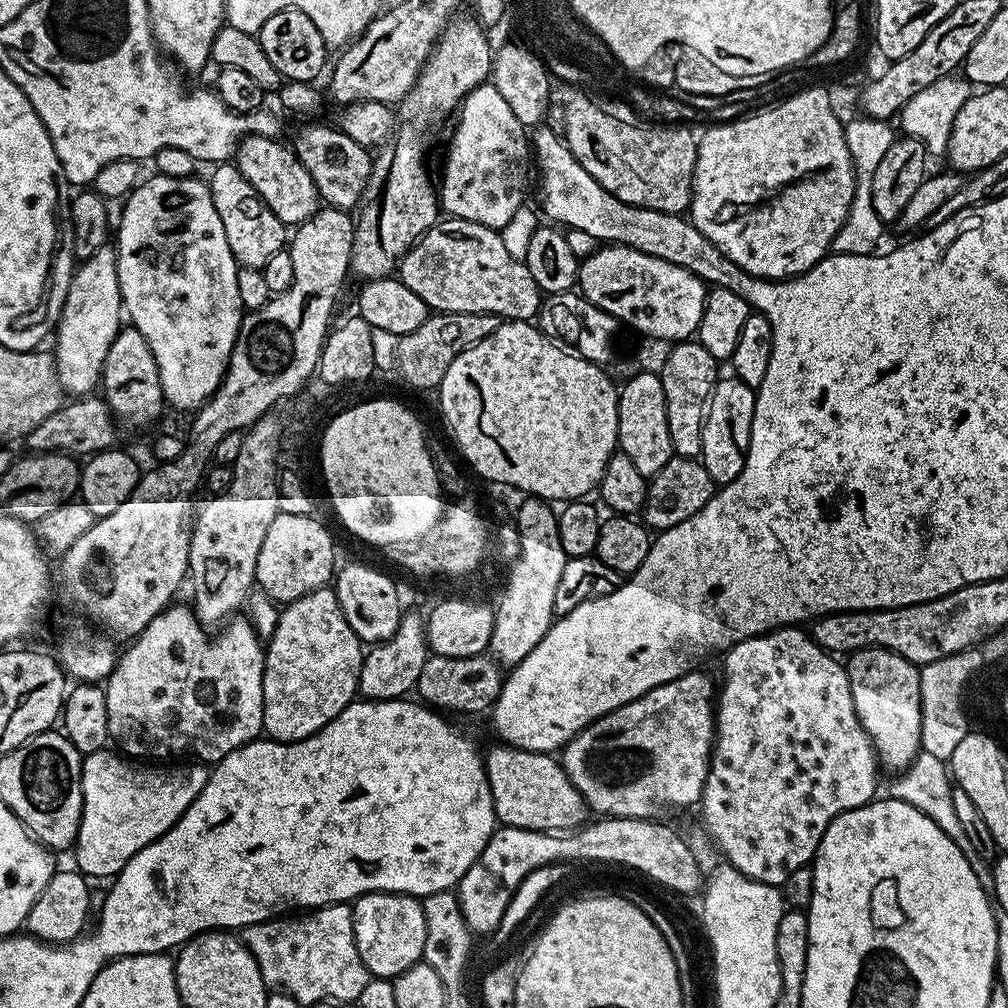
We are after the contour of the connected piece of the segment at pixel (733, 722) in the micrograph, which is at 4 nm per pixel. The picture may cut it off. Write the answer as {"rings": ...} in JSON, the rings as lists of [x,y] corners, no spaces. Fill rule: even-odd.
{"rings":[[[781,626],[772,629],[771,632],[763,632],[761,636],[752,636],[749,640],[743,640],[733,648],[729,648],[723,653],[722,660],[724,660],[724,685],[722,683],[719,685],[718,695],[714,701],[716,738],[712,741],[712,758],[708,762],[708,773],[700,795],[698,811],[704,819],[704,828],[708,831],[709,838],[716,843],[717,850],[724,855],[721,857],[727,863],[733,864],[739,872],[746,874],[746,878],[763,884],[783,886],[790,878],[790,874],[794,874],[794,870],[811,865],[822,842],[822,834],[826,834],[826,826],[830,826],[830,822],[834,822],[838,814],[872,803],[877,795],[876,752],[856,716],[847,667],[841,661],[839,664],[836,661],[839,659],[833,653],[825,652],[823,648],[818,647],[816,641],[803,627]]]}

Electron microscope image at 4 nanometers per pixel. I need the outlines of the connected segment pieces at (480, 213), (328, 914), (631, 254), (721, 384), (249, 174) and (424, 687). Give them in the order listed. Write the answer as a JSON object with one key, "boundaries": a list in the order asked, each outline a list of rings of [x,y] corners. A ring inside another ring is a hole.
{"boundaries":[[[[491,82],[480,84],[470,92],[457,118],[444,164],[444,178],[440,181],[441,207],[455,219],[502,230],[525,201],[531,157],[526,126],[518,121]]],[[[347,903],[328,904],[303,914],[249,924],[243,929],[242,939],[250,954],[254,954],[269,989],[294,997],[302,1006],[320,1004],[323,1000],[359,1001],[370,979],[354,942],[352,910]]],[[[624,244],[600,246],[592,256],[583,257],[578,288],[591,304],[606,310],[606,314],[618,318],[621,325],[628,327],[629,324],[634,331],[641,332],[644,336],[653,336],[656,340],[668,340],[667,342],[687,340],[699,333],[702,310],[709,294],[704,281],[690,274],[690,270],[674,266],[674,262],[642,254]]],[[[720,378],[713,386],[706,403],[701,426],[701,452],[705,470],[716,486],[734,482],[742,474],[742,466],[748,457],[750,426],[754,422],[755,391],[735,378]]],[[[245,136],[236,147],[234,163],[236,169],[254,186],[254,190],[274,210],[274,214],[286,226],[299,226],[312,219],[320,211],[322,201],[319,188],[310,171],[299,161],[293,149],[279,139],[270,136]]],[[[481,654],[470,658],[442,658],[429,655],[422,674],[418,674],[415,695],[425,705],[436,710],[448,712],[484,712],[487,713],[500,697],[500,688],[506,679],[501,665],[491,655]]]]}

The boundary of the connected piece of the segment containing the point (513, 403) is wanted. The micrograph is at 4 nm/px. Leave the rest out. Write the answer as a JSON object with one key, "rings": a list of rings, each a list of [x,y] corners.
{"rings":[[[509,320],[501,322],[498,330],[490,334],[482,342],[470,346],[454,362],[450,362],[450,370],[446,370],[446,378],[442,378],[438,389],[440,408],[444,411],[444,420],[452,427],[452,436],[460,447],[462,455],[468,459],[468,464],[480,476],[485,476],[491,483],[510,483],[510,485],[532,498],[539,498],[545,502],[567,502],[579,500],[589,495],[588,491],[595,489],[600,483],[602,474],[606,470],[606,462],[618,448],[618,388],[609,378],[607,371],[601,365],[578,356],[567,347],[561,346],[553,337],[540,331],[535,323],[526,320]]]}

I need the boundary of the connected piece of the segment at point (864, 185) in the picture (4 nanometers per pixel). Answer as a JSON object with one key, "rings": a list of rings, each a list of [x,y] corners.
{"rings":[[[858,116],[845,123],[844,133],[846,134],[847,149],[850,150],[852,164],[855,166],[856,186],[854,198],[851,200],[851,208],[847,214],[847,221],[839,228],[835,235],[831,249],[837,255],[868,256],[873,255],[884,230],[883,221],[873,204],[873,175],[882,162],[883,155],[890,150],[890,146],[896,139],[896,133],[891,128],[891,123],[885,120],[878,120],[872,117]]]}

